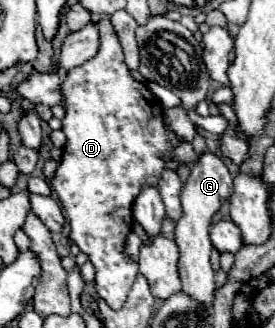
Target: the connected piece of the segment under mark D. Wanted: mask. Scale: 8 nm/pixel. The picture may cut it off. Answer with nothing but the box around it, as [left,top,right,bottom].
[52,18,198,308]

